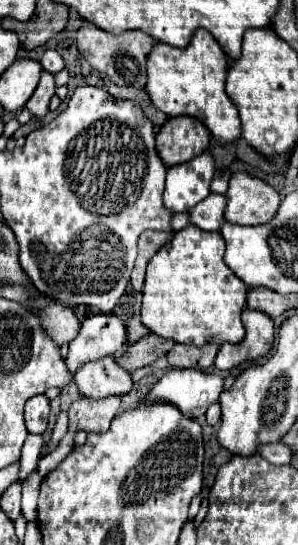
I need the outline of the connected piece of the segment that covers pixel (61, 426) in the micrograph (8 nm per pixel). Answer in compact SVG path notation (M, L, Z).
M59 412L53 434L51 434L51 440L47 442L47 454L59 444L59 440L65 436L65 432L67 432L67 412Z

